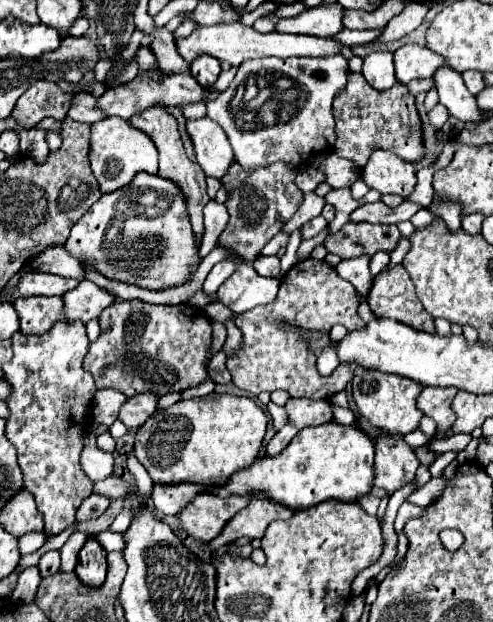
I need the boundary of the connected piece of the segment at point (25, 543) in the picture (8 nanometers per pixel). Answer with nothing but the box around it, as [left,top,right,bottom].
[18,533,44,555]

